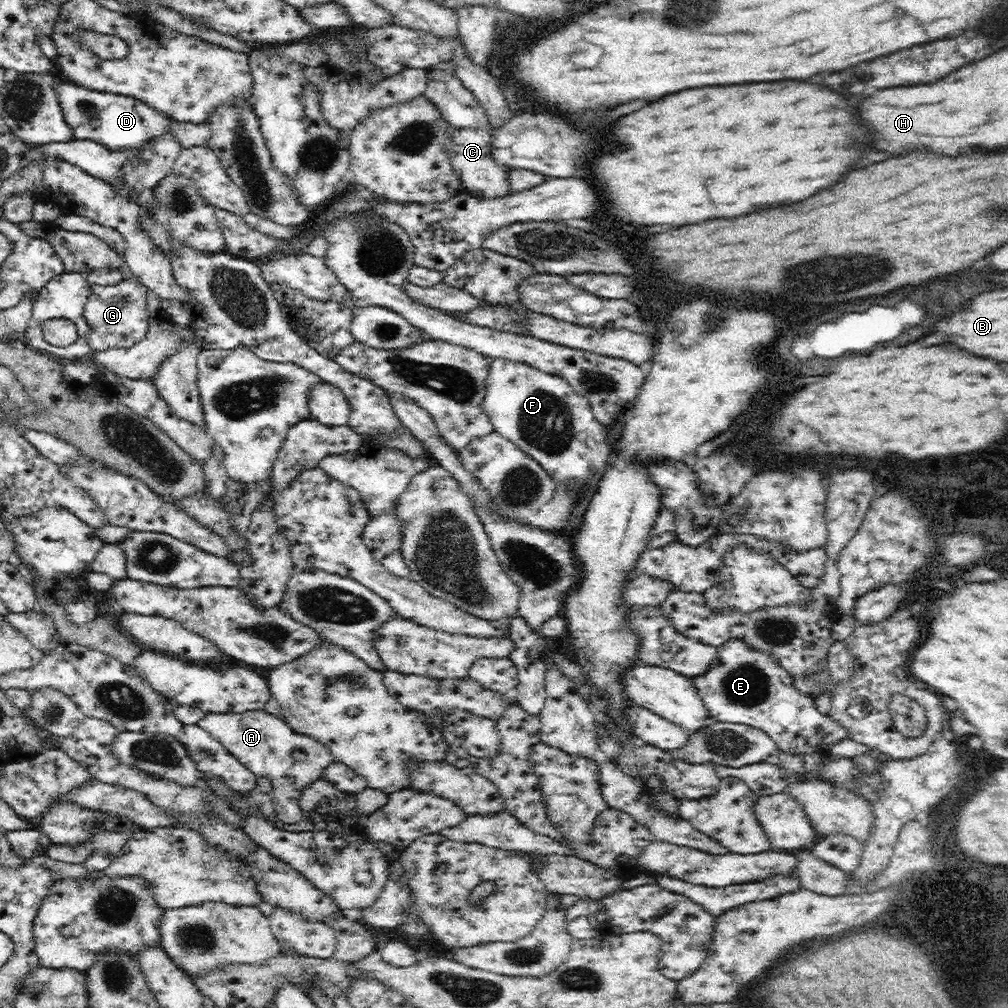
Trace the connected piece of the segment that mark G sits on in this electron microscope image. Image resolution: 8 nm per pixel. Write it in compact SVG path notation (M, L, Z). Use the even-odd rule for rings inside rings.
M135 277L124 278L113 285L92 285L84 316L88 325L87 341L94 353L114 349L129 349L144 340L149 319L149 297L147 286Z

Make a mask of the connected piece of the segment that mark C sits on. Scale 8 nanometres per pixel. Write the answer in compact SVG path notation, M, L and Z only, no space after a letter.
M433 68L427 71L428 86L425 95L436 103L444 119L450 125L453 136L451 161L460 175L465 191L476 199L490 200L510 196L513 192L511 168L502 164L493 155L495 130L488 121L484 107L476 100L473 92L464 86L462 79L450 69Z

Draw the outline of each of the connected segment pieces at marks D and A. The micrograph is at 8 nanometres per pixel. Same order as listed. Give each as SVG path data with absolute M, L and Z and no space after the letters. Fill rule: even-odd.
M56 82L54 89L62 107L65 122L74 130L75 139L94 140L110 150L142 146L154 136L160 135L167 127L170 127L174 133L178 133L183 147L194 146L194 144L204 145L204 140L211 135L204 123L194 125L173 121L162 117L158 111L146 106L144 102L135 101L124 95L101 93L78 86L74 82Z
M264 709L240 714L207 713L199 725L210 731L230 754L238 758L257 777L264 776L270 780L271 801L278 821L282 824L298 824L302 820L300 798L304 788L322 779L324 769L333 761L330 749L325 744L313 736L296 732L280 716L272 716Z

